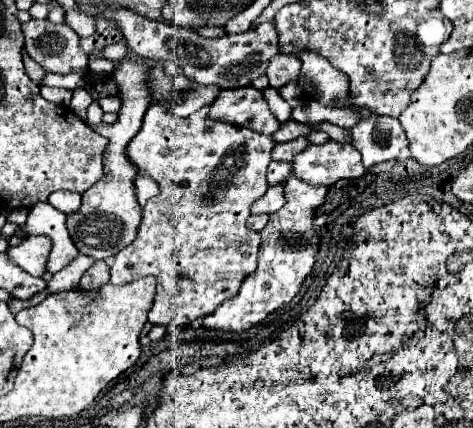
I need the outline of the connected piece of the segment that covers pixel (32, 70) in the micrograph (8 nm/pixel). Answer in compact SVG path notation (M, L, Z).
M26 51L22 53L22 57L24 57L24 67L26 67L28 77L32 77L32 81L36 81L36 83L40 85L40 79L46 75L46 71L44 71L42 67L38 67L38 65L28 57L28 53L26 53Z

